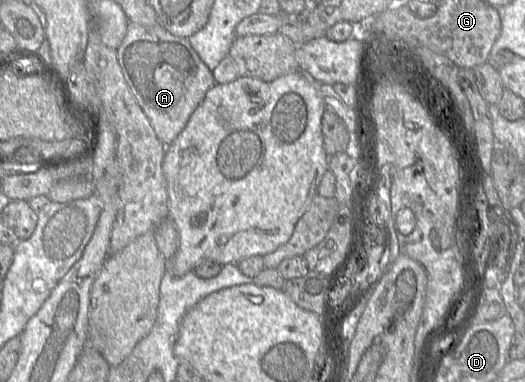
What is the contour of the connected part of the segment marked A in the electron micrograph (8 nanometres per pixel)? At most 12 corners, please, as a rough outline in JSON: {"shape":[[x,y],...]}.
{"shape":[[128,22],[116,52],[168,146],[216,84],[188,38]]}

